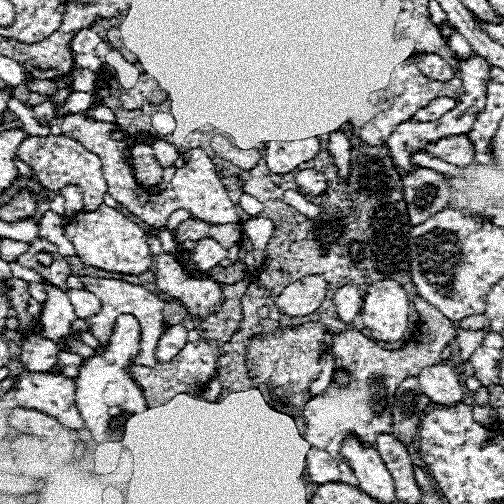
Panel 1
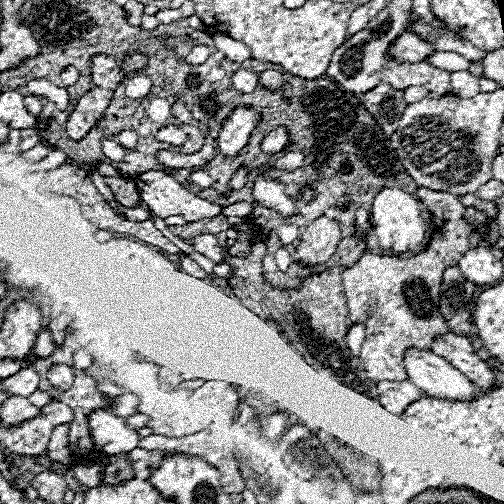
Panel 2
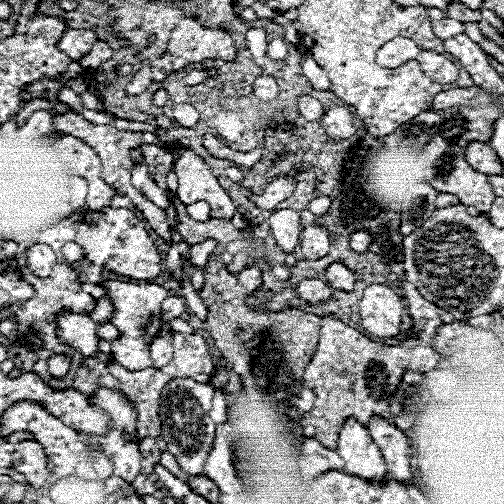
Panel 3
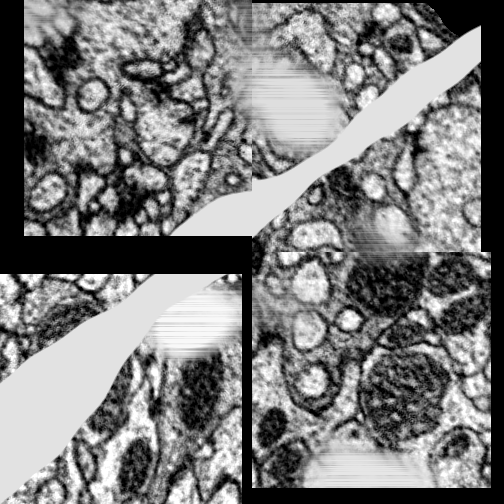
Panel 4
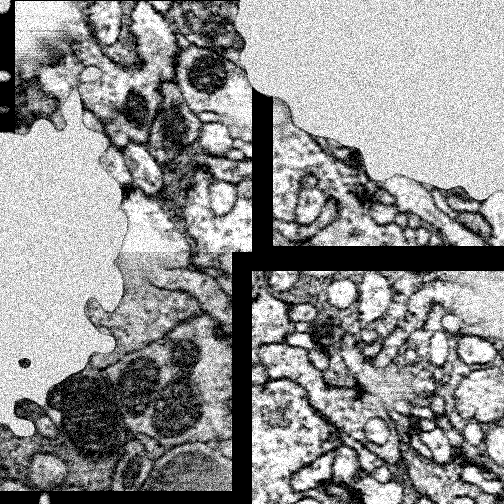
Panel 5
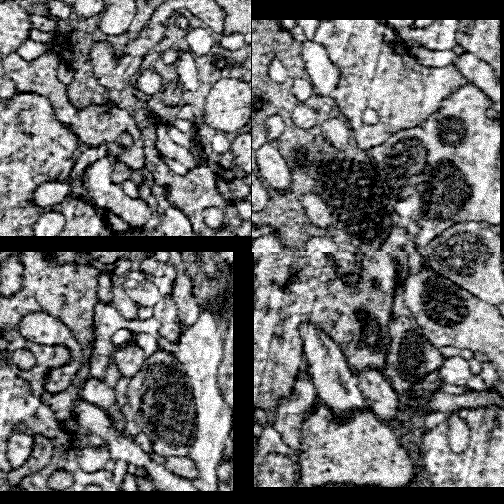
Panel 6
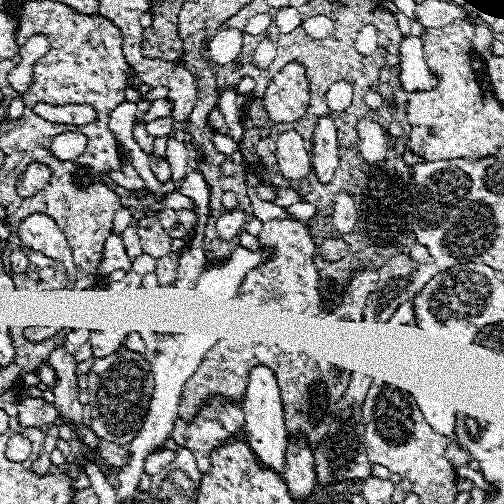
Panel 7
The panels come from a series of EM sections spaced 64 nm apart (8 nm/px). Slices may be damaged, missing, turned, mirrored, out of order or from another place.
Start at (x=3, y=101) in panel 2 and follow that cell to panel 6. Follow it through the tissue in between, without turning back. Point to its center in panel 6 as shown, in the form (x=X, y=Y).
(x=39, y=22)

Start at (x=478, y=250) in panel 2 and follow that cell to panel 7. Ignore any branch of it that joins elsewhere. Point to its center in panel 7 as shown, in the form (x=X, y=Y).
(x=378, y=493)

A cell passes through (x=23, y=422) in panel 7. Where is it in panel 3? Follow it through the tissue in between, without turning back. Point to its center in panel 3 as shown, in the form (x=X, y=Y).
(x=105, y=468)

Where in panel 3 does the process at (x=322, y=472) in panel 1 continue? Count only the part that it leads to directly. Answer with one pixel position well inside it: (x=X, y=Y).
(x=313, y=459)

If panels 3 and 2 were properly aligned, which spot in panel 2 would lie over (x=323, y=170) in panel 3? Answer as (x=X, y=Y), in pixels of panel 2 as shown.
(x=280, y=126)

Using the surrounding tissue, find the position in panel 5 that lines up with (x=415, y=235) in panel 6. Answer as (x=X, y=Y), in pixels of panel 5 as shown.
(x=148, y=454)

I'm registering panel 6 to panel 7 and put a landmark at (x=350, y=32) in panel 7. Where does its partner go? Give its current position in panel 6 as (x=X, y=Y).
(x=258, y=69)

